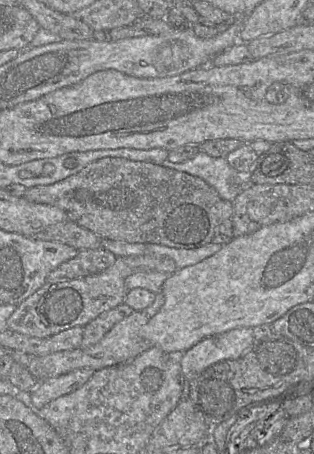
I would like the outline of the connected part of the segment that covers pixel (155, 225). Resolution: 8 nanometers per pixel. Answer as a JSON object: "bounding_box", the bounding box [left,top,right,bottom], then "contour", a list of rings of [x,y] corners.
{"bounding_box":[26,157,220,249],"contour":[[[105,157],[91,162],[78,173],[50,185],[38,185],[26,190],[27,200],[62,209],[68,220],[84,227],[102,239],[128,243],[160,244],[192,249],[204,246],[215,235],[220,222],[217,191],[203,179],[165,165],[147,161]]]}

